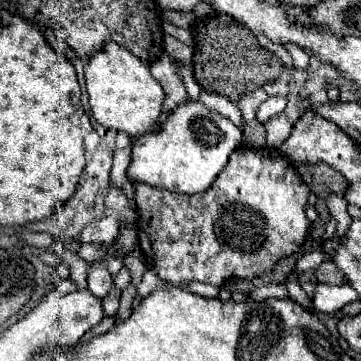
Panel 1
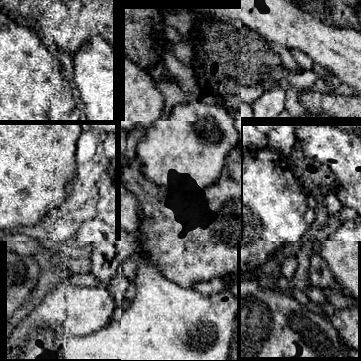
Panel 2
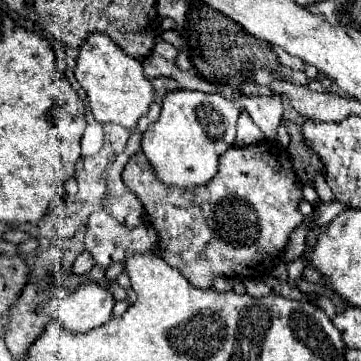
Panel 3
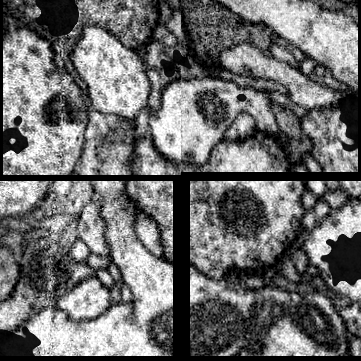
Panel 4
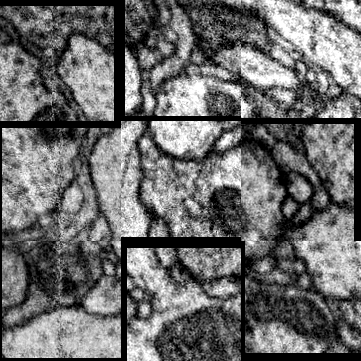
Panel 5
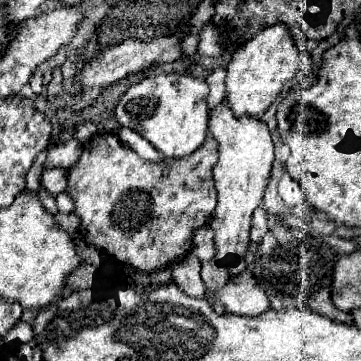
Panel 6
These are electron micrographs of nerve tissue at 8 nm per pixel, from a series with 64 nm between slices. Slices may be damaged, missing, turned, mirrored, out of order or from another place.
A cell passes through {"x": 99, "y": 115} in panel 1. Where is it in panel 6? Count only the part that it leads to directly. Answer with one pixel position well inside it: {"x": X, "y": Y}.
{"x": 256, "y": 72}

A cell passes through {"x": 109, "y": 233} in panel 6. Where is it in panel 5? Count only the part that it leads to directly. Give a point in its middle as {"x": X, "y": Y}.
{"x": 229, "y": 212}

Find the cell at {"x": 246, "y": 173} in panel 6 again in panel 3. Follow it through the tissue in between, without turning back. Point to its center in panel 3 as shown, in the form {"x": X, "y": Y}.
{"x": 213, "y": 346}

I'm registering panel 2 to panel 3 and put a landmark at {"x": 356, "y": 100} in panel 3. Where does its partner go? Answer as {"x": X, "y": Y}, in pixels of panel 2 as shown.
{"x": 356, "y": 96}

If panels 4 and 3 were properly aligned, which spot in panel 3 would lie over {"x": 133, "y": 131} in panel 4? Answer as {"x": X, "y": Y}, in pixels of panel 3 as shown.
{"x": 130, "y": 137}

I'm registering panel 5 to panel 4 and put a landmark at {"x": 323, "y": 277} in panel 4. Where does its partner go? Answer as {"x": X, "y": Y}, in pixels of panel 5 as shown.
{"x": 318, "y": 274}

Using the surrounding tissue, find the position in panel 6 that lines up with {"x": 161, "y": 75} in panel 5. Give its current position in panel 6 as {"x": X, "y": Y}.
{"x": 203, "y": 80}

